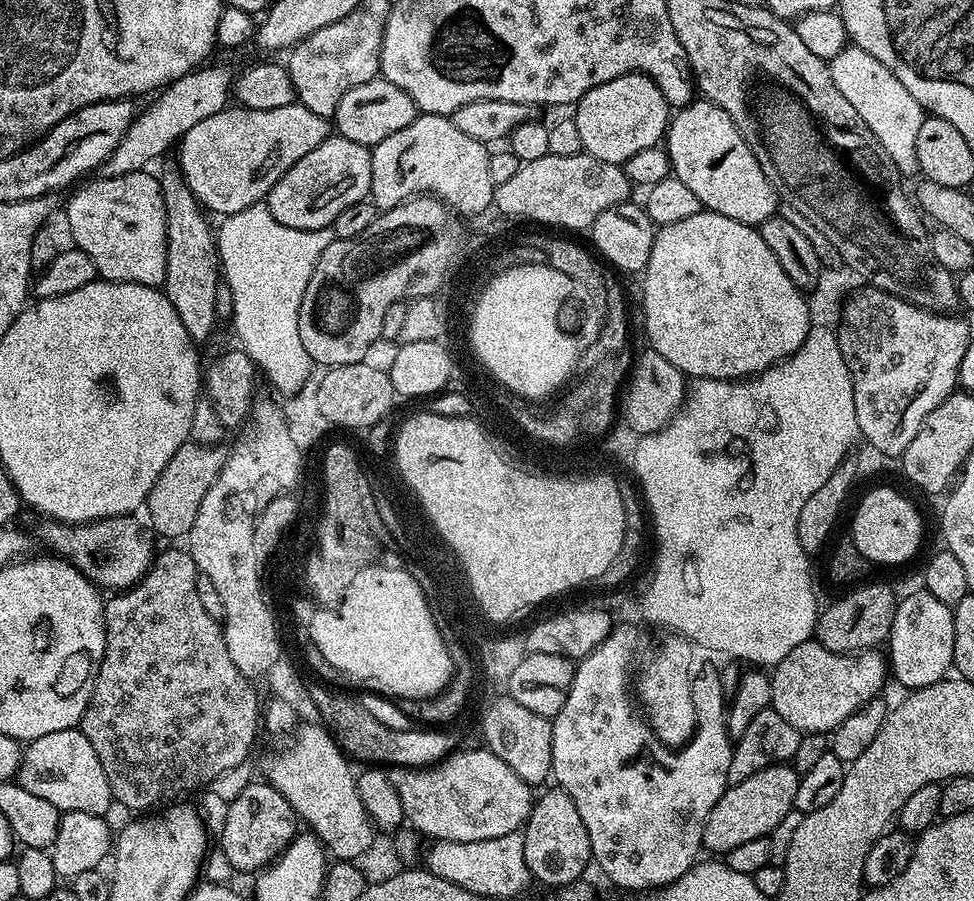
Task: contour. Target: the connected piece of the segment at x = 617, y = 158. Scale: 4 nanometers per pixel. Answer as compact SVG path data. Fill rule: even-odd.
M631 72L594 86L574 105L574 119L584 152L602 162L624 165L638 150L657 147L665 139L670 123L670 106L649 76Z

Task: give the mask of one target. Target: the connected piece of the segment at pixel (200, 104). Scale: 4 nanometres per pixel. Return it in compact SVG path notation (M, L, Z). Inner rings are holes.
M222 65L213 68L201 66L186 73L169 84L155 97L156 101L148 109L141 111L133 120L122 142L108 155L102 165L103 175L121 176L127 172L139 172L149 167L148 160L156 160L168 147L175 145L190 130L190 126L198 126L202 118L210 118L210 114L218 114L229 107L230 93L234 88L234 72Z

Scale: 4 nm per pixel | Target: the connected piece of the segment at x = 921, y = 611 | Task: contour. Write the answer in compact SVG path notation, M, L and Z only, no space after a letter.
M922 590L899 600L896 605L892 633L888 639L888 661L891 675L905 687L915 690L947 677L953 667L954 610L951 605Z

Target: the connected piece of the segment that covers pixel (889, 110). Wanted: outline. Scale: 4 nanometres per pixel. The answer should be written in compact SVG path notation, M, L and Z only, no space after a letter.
M849 46L835 56L828 64L830 74L834 78L834 86L842 90L842 98L858 110L862 122L878 138L882 150L901 173L917 171L916 167L916 131L922 126L926 115L924 107L874 58L874 54L866 54L866 50L855 46Z

